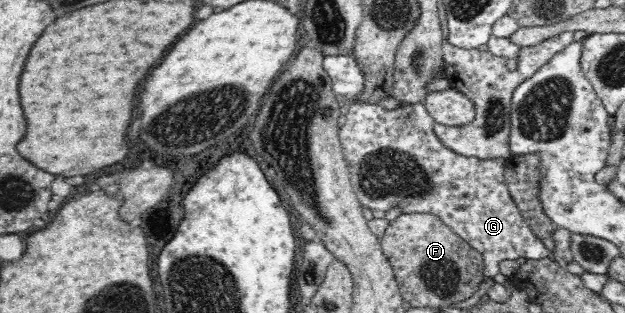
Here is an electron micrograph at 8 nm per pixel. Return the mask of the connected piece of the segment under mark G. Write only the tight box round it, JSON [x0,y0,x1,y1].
[338,102,551,278]

